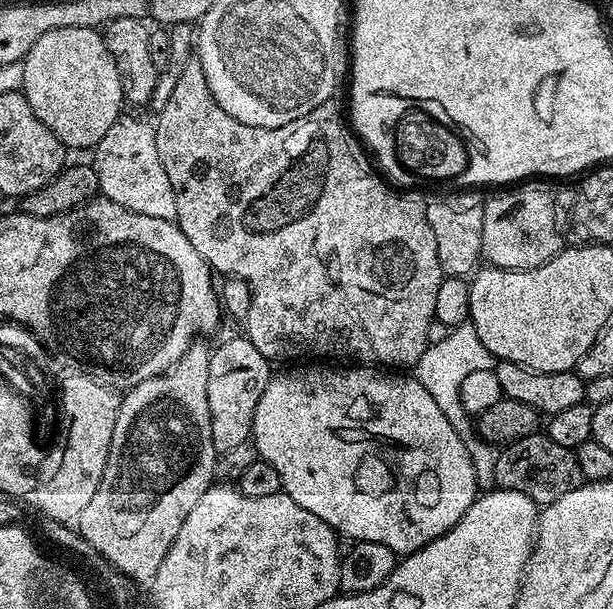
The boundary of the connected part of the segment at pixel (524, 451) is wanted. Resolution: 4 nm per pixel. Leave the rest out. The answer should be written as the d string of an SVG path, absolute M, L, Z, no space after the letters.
M544 433L520 437L498 451L494 483L503 491L524 493L524 497L528 497L536 505L556 501L564 497L564 493L572 493L572 489L581 487L583 482L580 465L573 450L564 445L556 445L556 441L552 441L552 437Z

